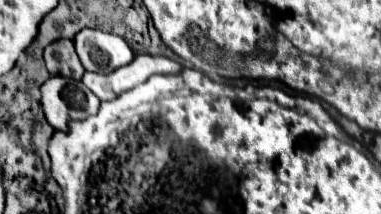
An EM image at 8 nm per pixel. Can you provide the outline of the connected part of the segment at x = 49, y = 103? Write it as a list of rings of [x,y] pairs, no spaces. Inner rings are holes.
[[[50,76],[40,86],[40,104],[54,130],[66,130],[68,120],[84,120],[98,110],[100,100],[80,82],[66,76]]]

